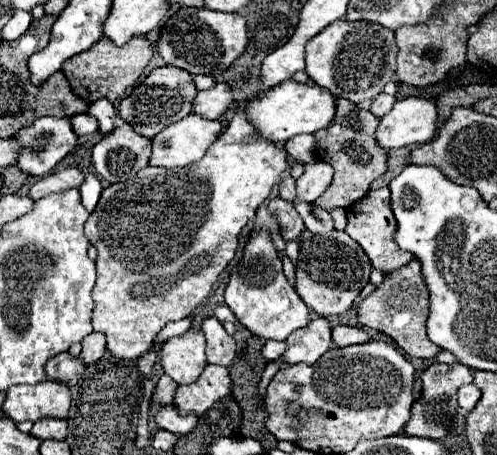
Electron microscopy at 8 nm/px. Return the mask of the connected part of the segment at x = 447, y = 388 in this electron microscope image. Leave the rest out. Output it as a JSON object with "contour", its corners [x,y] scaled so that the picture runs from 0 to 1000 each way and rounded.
{"contour":[[[871,798],[847,820],[847,842],[851,842],[851,864],[843,877],[847,903],[827,903],[827,921],[815,934],[815,956],[839,956],[839,960],[859,960],[859,965],[895,965],[903,956],[899,938],[911,925],[911,908],[920,903],[920,855],[936,842],[952,842],[952,811],[911,798],[911,802],[883,802]]]}

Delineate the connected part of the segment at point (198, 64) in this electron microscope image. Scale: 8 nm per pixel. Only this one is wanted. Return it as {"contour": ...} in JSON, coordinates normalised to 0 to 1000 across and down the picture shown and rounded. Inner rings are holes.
{"contour":[[[360,15],[320,77],[316,112],[336,143],[380,156],[384,165],[449,165],[453,152],[489,116],[497,99],[493,42],[481,29],[445,29],[412,15]]]}

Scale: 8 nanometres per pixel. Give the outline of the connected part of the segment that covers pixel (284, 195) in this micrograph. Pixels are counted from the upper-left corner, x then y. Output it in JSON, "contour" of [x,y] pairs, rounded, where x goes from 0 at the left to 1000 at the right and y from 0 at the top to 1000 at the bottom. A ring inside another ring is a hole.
{"contour":[[[573,389],[561,407],[561,433],[565,437],[594,437],[594,393],[590,389]]]}

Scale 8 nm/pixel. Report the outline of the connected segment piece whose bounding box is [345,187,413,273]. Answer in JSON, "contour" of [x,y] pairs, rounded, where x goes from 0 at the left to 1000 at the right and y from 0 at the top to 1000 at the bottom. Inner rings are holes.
{"contour":[[[779,411],[742,420],[726,442],[718,442],[714,451],[706,451],[698,459],[698,499],[694,499],[694,512],[702,521],[710,521],[730,543],[730,552],[746,569],[751,587],[763,591],[763,596],[771,596],[771,600],[787,600],[787,596],[811,587],[815,578],[823,578],[831,569],[827,556],[803,547],[795,538],[795,530],[791,530],[795,477],[791,477],[791,464],[787,464],[787,437],[783,437],[783,429],[787,424],[783,424]]]}

